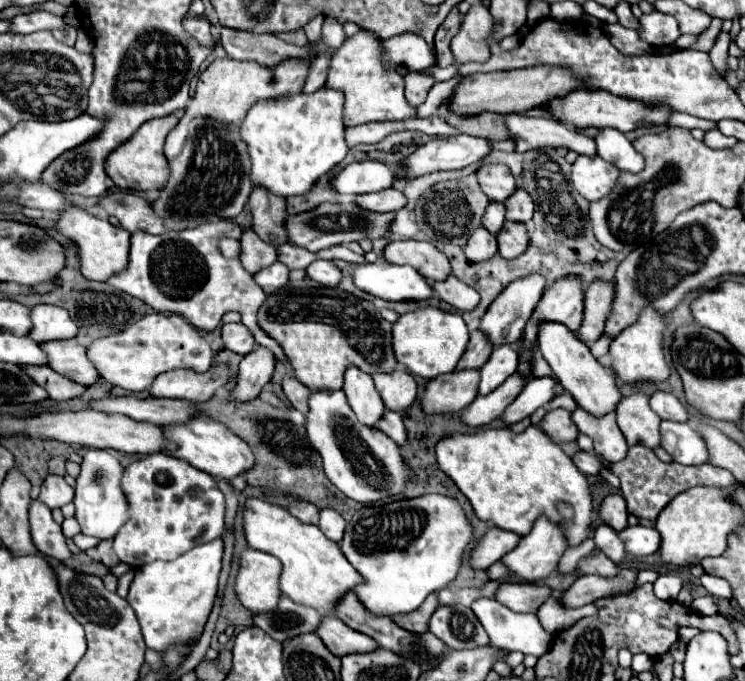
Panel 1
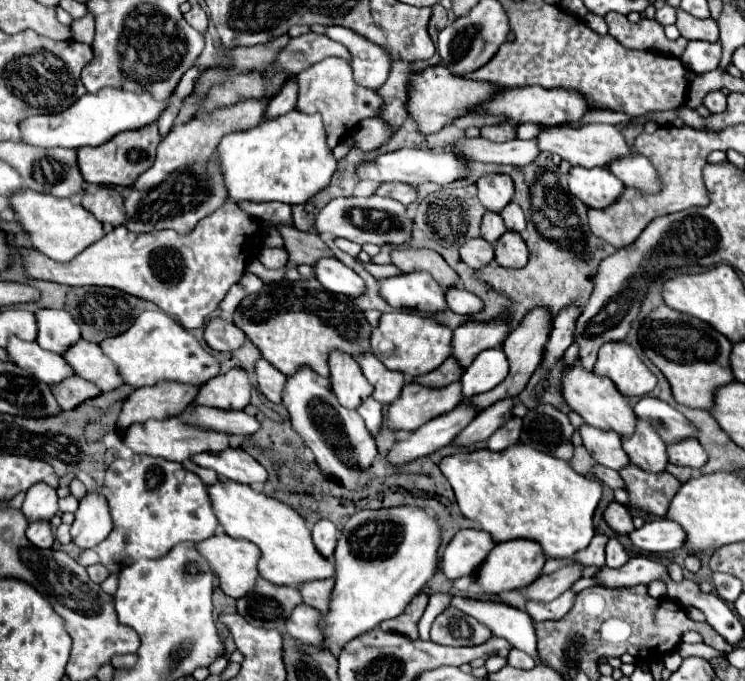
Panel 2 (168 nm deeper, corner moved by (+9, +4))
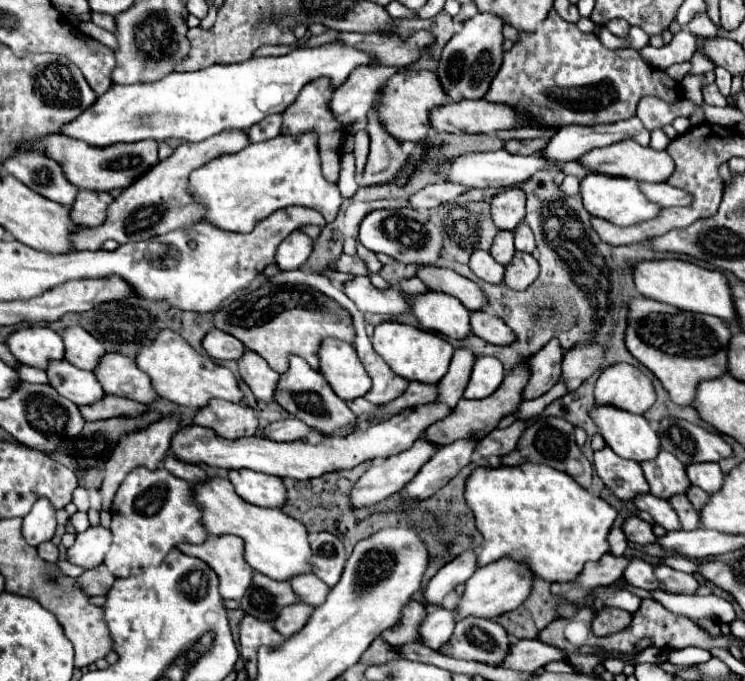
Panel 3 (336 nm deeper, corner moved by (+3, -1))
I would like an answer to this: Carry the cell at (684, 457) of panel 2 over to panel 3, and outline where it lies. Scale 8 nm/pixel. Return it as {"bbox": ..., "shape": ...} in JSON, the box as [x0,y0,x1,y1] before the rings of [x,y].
{"bbox":[686,462,724,494],"shape":[[[700,462],[700,464],[686,466],[686,474],[692,484],[700,486],[708,494],[720,490],[722,480],[724,480],[724,474],[716,462]]]}

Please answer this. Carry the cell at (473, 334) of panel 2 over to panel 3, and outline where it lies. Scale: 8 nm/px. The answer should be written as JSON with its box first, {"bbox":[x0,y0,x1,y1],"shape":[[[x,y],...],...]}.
{"bbox":[438,348,476,408],"shape":[[[468,348],[454,350],[450,370],[446,372],[446,376],[440,382],[438,402],[446,402],[450,408],[454,408],[458,404],[458,400],[464,396],[468,378],[472,374],[474,358],[476,358],[476,354],[472,354],[472,350],[468,350]]]}

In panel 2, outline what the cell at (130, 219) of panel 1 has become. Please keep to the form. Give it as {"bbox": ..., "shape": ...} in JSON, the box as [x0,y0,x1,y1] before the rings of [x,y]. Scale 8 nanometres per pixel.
{"bbox":[82,187,126,227],"shape":[[[98,187],[96,191],[84,191],[82,207],[88,209],[100,223],[110,223],[114,227],[124,225],[126,215],[122,209],[122,195],[112,187]]]}

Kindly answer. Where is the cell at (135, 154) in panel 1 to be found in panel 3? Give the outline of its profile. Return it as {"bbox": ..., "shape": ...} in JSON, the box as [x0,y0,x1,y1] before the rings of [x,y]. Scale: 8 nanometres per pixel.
{"bbox":[42,134,158,192],"shape":[[[50,134],[42,142],[44,152],[50,158],[56,158],[56,162],[62,166],[66,178],[86,190],[96,190],[96,192],[110,192],[114,188],[126,188],[140,176],[144,176],[150,168],[154,168],[158,160],[158,142],[144,140],[144,142],[134,142],[134,144],[112,144],[108,148],[96,148],[90,146],[82,140],[66,138],[62,134]]]}

